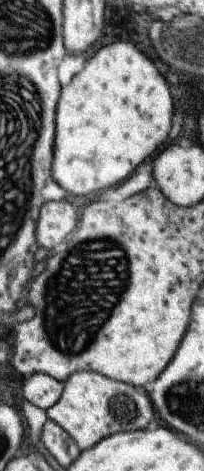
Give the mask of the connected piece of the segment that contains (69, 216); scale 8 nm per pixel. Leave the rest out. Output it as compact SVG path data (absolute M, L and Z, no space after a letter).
M61 200L61 202L47 202L43 205L43 222L39 222L39 244L45 248L55 248L63 240L69 238L71 230L77 224L79 210L75 208L77 202Z

